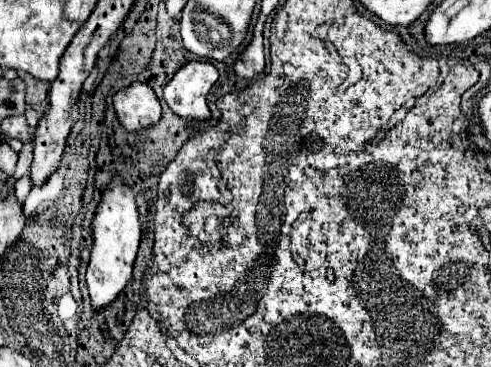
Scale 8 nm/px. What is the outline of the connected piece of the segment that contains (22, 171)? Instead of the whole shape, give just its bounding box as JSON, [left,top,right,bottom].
[16,141,34,179]

